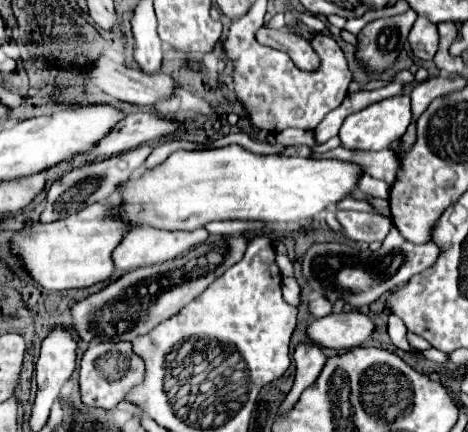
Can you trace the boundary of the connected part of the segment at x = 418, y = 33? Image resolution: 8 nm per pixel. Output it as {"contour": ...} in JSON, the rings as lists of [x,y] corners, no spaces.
{"contour":[[[417,18],[407,40],[413,56],[419,60],[431,60],[437,52],[437,28],[429,20]]]}

